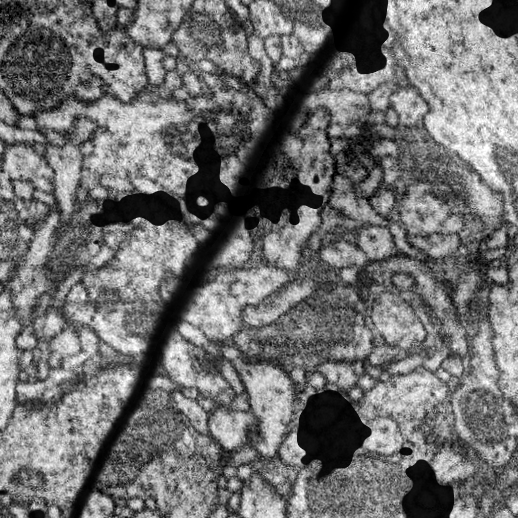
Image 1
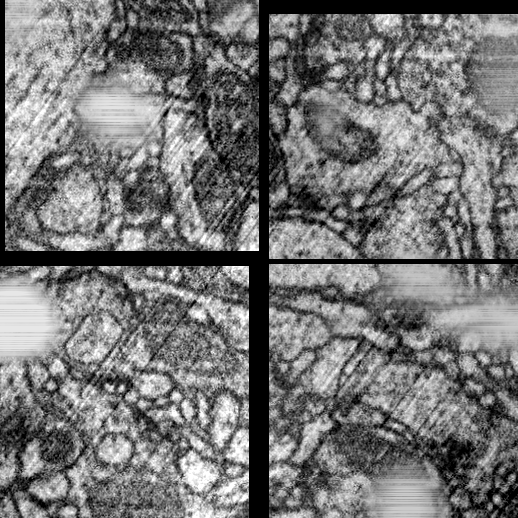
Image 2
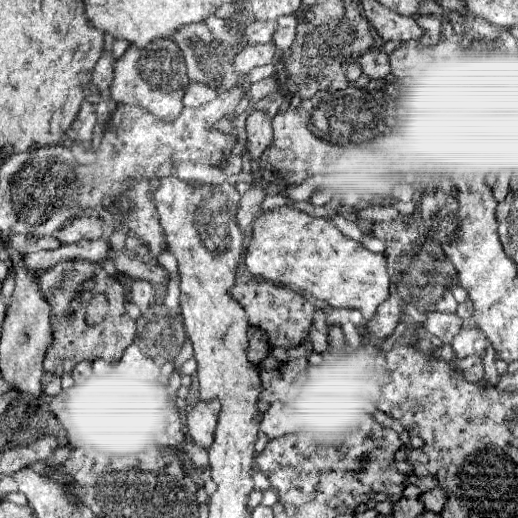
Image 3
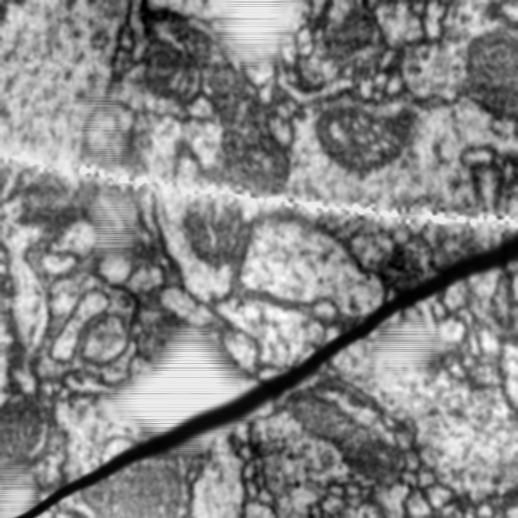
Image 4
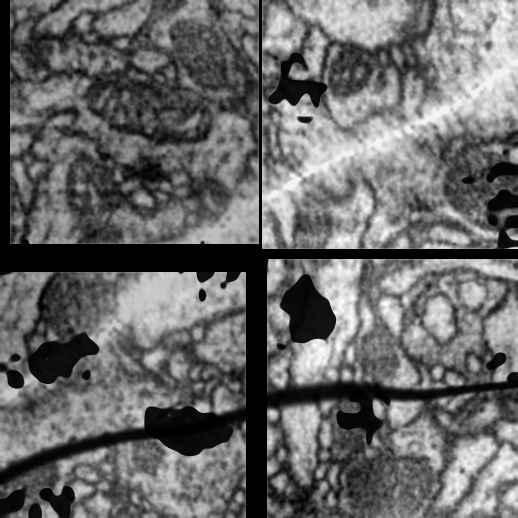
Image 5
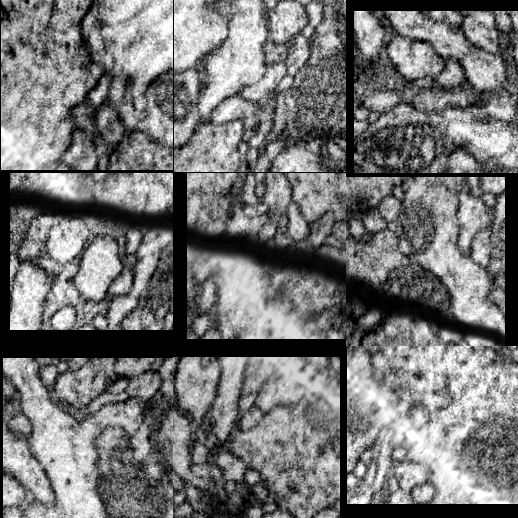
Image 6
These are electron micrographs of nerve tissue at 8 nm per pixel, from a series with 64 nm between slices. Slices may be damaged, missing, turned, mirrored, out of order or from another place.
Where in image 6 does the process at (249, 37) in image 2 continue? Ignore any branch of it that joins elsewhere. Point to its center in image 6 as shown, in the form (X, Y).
(272, 52)

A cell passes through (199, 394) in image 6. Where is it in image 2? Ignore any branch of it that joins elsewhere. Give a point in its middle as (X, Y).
(200, 477)

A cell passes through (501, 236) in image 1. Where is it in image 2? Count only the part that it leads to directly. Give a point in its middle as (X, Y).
(23, 243)

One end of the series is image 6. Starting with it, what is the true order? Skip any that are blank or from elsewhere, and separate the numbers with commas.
6, 5, 3, 4, 1, 2

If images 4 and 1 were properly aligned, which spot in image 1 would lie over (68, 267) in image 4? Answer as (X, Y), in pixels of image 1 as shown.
(433, 247)

